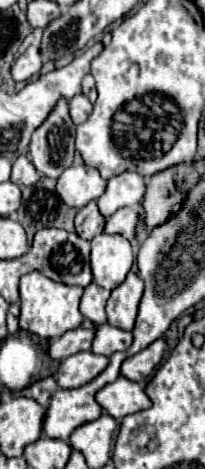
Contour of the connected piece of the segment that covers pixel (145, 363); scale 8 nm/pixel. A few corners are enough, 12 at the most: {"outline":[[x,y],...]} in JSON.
{"outline":[[158,339],[124,359],[122,375],[144,383],[160,363],[166,341]]}

